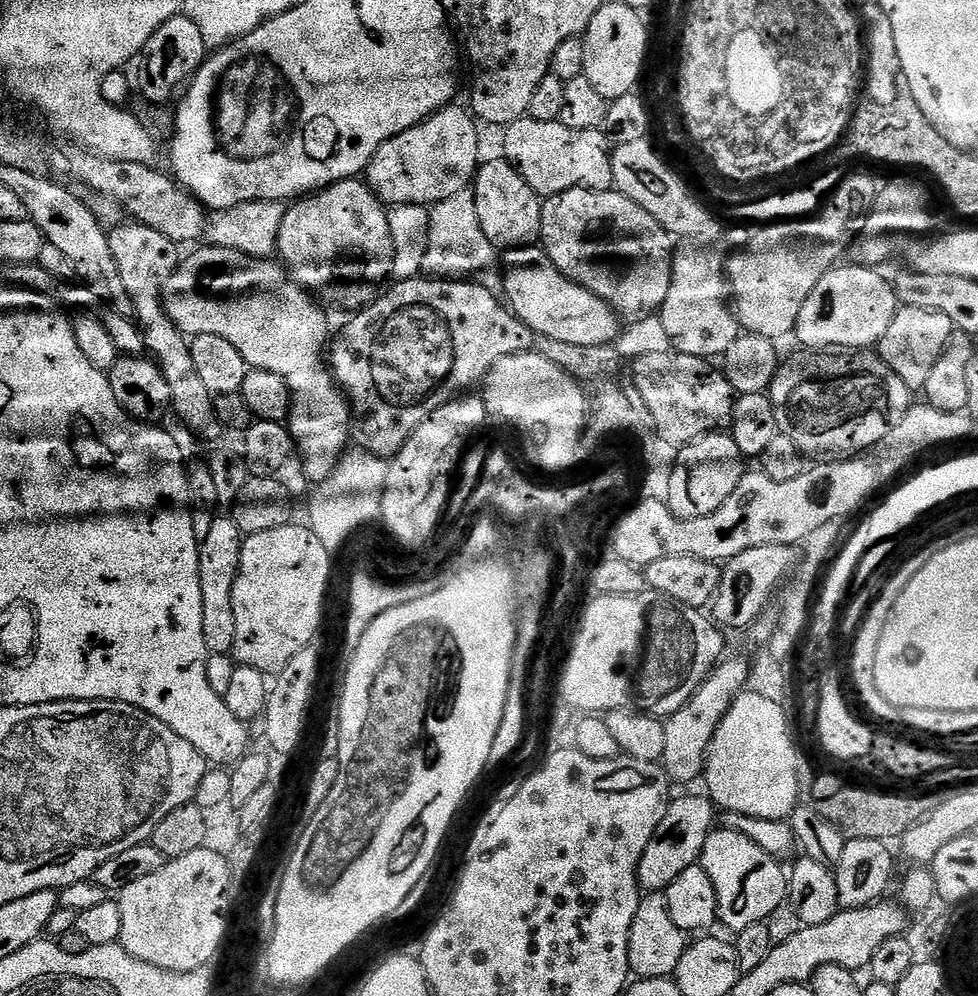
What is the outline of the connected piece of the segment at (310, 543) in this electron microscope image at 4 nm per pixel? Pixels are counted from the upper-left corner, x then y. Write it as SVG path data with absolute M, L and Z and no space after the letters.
M293 522L278 530L262 530L262 534L245 535L238 578L234 582L234 646L230 653L239 666L250 666L269 678L279 676L298 650L313 643L324 616L324 595L332 576L333 553L322 546L308 526Z

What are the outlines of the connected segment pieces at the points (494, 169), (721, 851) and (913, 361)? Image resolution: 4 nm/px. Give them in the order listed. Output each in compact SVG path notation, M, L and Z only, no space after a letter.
M509 160L481 164L474 181L479 225L497 250L511 250L535 245L542 230L542 197L518 174Z
M720 826L717 827L706 838L706 846L702 850L699 861L700 865L710 874L710 882L714 882L714 890L718 894L718 920L722 925L725 924L732 934L746 930L746 926L754 926L754 922L765 922L778 906L785 903L789 895L789 877L780 869L781 861L775 856L766 854L766 850L754 846L750 838L738 834L734 830Z
M897 307L894 322L890 322L886 334L882 334L878 345L878 355L906 386L913 390L923 390L930 378L932 368L942 358L942 350L946 350L946 342L950 342L954 329L946 314L938 314L938 310L922 310L921 308Z

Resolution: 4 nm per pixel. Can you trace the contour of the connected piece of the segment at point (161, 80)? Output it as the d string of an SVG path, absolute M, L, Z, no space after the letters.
M186 14L175 16L170 18L170 22L158 26L150 42L146 42L139 61L140 73L134 76L135 87L139 95L150 103L167 105L170 101L168 99L191 81L196 71L204 65L205 59L206 45L198 26L194 26L194 22Z

